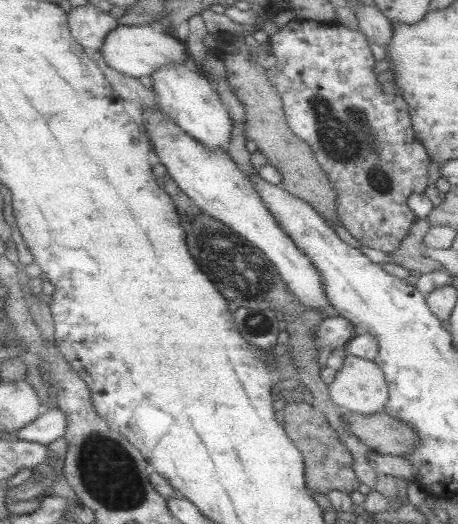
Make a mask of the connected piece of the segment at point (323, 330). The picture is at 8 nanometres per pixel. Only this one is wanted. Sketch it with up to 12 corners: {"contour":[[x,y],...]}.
{"contour":[[327,316],[317,329],[317,347],[344,352],[356,325]]}

